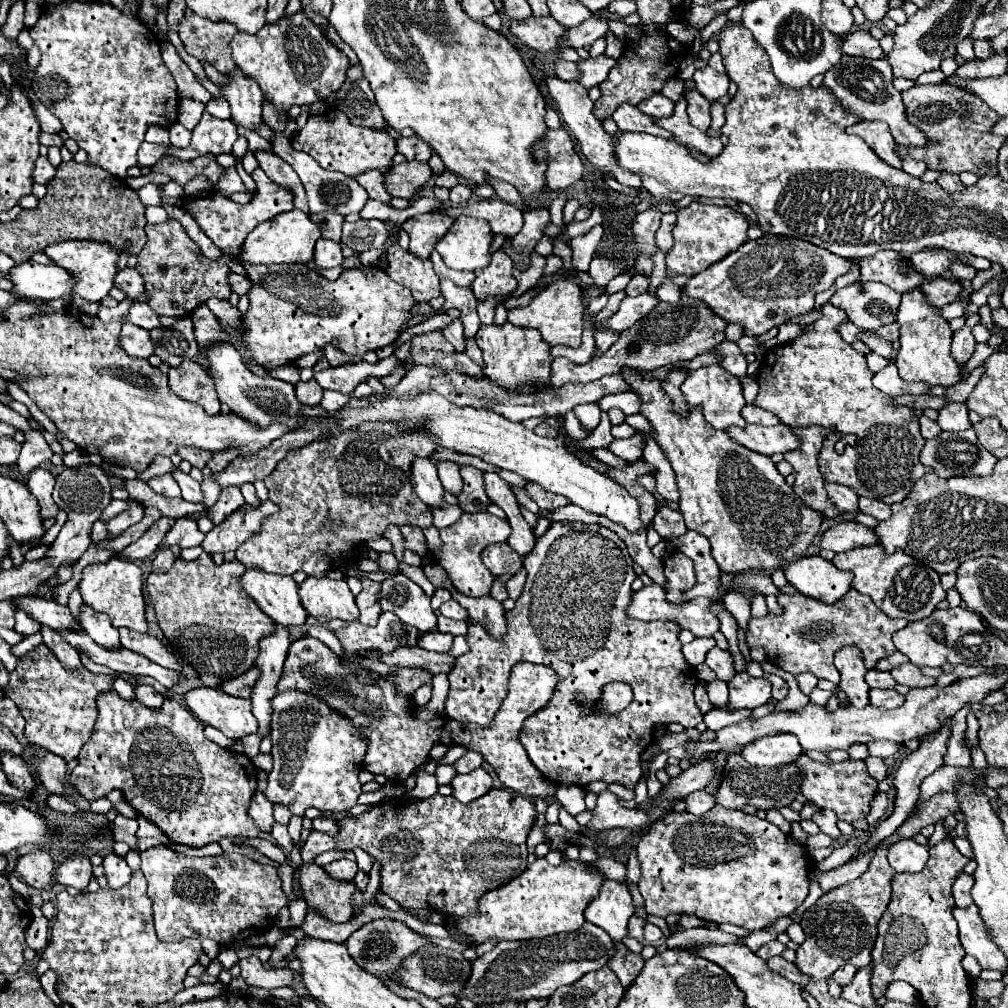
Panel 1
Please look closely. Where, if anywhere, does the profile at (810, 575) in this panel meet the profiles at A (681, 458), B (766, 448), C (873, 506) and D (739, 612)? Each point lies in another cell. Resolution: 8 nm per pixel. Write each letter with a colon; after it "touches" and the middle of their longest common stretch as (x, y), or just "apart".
A: touches (793, 559)
B: apart
C: apart
D: apart

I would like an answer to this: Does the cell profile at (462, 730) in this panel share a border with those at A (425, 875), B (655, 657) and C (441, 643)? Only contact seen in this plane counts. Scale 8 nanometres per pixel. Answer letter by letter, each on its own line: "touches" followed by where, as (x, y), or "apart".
A: touches (523, 795)
B: touches (524, 720)
C: apart

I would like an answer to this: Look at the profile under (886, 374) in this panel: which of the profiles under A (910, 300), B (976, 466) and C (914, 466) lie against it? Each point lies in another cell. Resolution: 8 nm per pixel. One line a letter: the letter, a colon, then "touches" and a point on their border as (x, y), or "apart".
A: touches (905, 379)
B: apart
C: touches (876, 387)

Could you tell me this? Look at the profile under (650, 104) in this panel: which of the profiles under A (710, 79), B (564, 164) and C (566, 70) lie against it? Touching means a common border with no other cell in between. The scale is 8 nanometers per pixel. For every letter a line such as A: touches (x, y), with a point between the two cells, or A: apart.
A: apart
B: apart
C: apart

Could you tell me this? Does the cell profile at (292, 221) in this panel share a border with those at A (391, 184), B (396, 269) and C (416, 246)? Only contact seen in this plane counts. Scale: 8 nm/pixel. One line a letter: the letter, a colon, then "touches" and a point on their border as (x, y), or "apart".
A: apart
B: apart
C: apart

